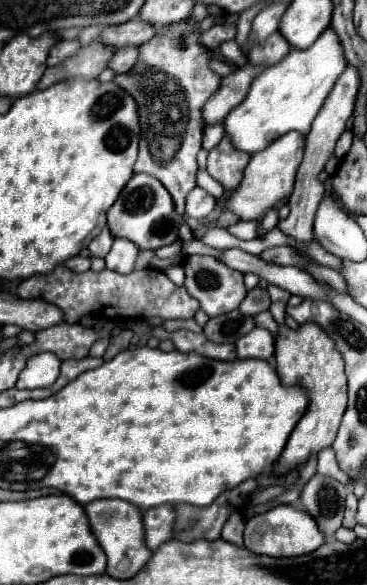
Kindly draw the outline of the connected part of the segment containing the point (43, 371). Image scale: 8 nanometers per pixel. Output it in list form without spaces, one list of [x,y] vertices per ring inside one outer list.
[[[40,353],[34,359],[30,359],[24,367],[24,371],[18,377],[16,387],[18,389],[38,389],[38,387],[50,387],[58,375],[60,375],[60,363],[54,353]]]

